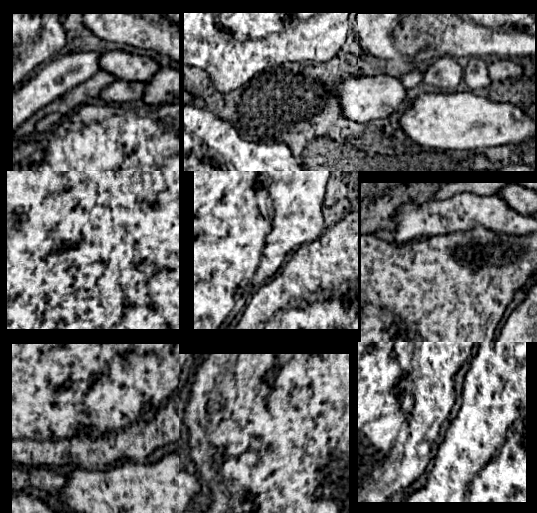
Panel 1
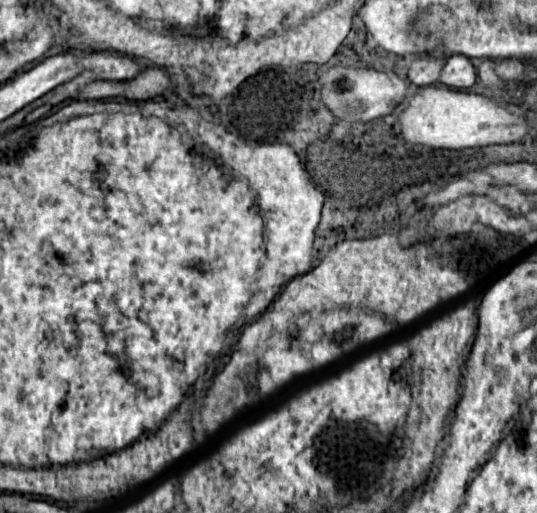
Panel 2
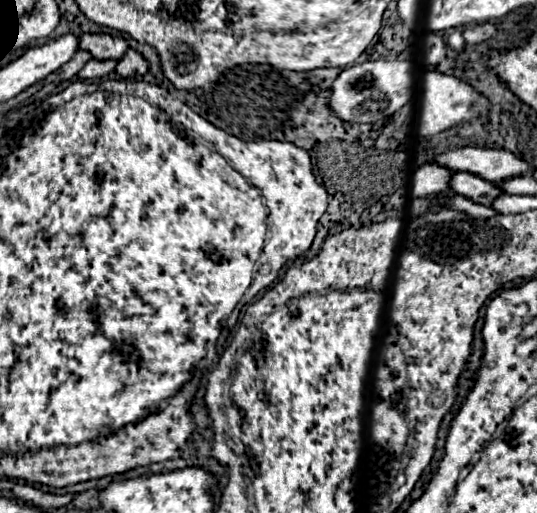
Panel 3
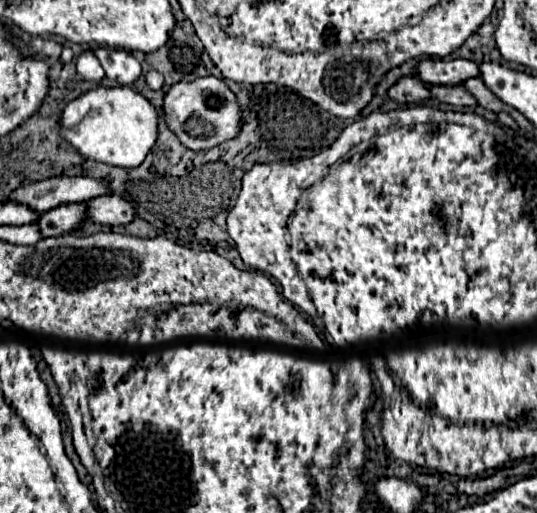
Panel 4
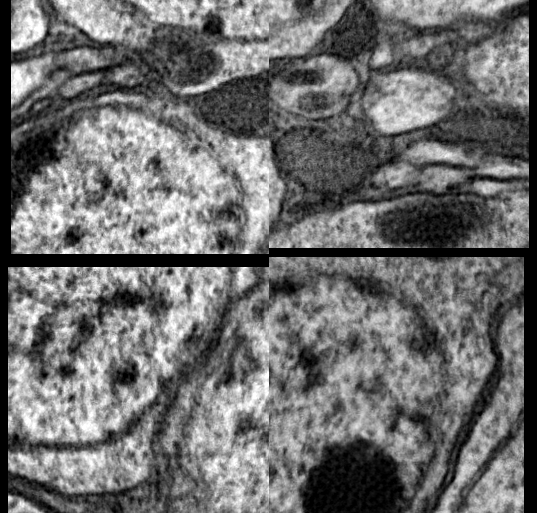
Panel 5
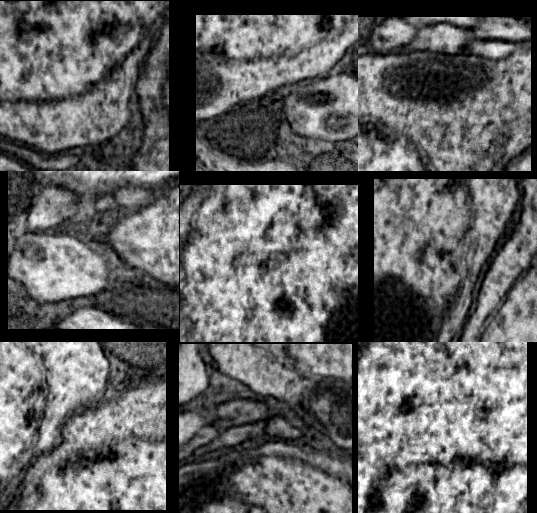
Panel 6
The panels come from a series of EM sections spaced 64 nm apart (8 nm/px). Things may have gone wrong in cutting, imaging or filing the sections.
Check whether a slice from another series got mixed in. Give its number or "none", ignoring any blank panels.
none

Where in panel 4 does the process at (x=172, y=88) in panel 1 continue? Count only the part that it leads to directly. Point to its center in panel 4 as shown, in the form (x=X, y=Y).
(x=411, y=90)

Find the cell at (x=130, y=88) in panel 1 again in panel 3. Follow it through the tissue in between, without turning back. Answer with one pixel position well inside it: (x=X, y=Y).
(x=93, y=69)

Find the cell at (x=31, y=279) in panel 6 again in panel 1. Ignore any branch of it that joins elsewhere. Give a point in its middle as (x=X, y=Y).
(x=448, y=122)

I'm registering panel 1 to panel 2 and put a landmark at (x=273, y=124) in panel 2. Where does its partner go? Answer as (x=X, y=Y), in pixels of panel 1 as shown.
(x=272, y=126)

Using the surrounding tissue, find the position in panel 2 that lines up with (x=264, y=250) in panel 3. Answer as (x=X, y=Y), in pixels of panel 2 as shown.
(x=258, y=264)

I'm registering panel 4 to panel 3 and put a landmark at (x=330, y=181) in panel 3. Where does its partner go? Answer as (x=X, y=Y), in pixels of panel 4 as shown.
(x=218, y=203)

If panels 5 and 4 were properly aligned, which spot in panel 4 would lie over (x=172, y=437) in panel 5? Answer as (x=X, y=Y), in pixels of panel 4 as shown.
(x=369, y=401)

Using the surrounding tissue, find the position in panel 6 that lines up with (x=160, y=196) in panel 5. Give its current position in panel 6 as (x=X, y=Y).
(x=507, y=375)

